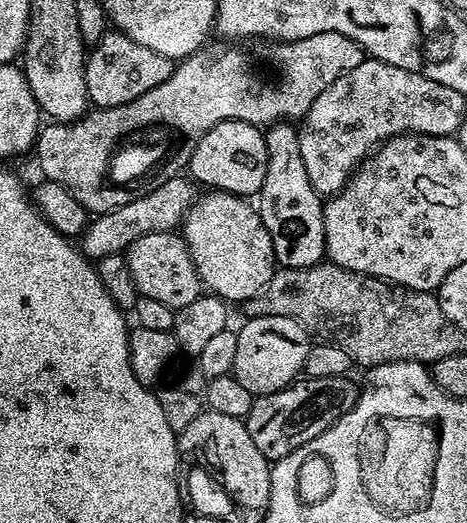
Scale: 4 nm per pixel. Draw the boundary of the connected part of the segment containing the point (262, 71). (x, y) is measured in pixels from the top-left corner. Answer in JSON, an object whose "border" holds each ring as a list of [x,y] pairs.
{"border":[[[315,33],[315,37],[303,37],[295,41],[274,41],[272,39],[255,39],[237,41],[225,48],[212,59],[206,53],[189,55],[174,66],[171,77],[163,81],[163,85],[155,85],[155,89],[147,89],[143,97],[135,97],[135,101],[127,101],[125,105],[114,107],[98,107],[90,109],[73,123],[46,122],[37,133],[35,152],[41,162],[42,176],[63,185],[90,212],[97,213],[103,205],[97,202],[97,192],[107,179],[107,168],[110,158],[117,151],[122,141],[136,136],[136,131],[146,129],[168,129],[176,133],[178,130],[189,130],[195,133],[209,130],[223,121],[238,119],[251,125],[264,128],[266,125],[282,121],[300,120],[311,109],[315,97],[327,89],[339,77],[343,77],[363,58],[361,46],[351,37],[343,37],[343,33]]]}

